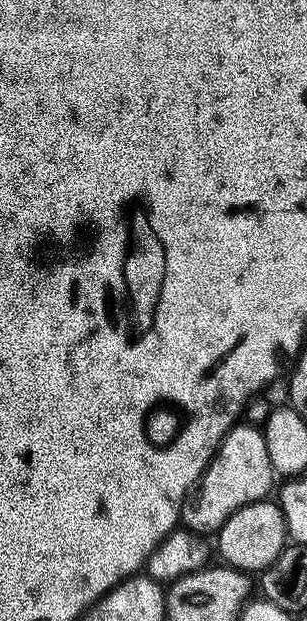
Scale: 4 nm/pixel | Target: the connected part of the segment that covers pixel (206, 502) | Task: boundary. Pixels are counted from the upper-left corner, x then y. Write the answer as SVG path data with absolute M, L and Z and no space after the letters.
M239 423L231 429L222 441L218 454L210 460L201 481L186 498L182 506L181 524L191 534L210 539L217 535L236 515L236 511L244 511L244 507L252 507L256 503L267 500L274 489L276 474L272 467L272 459L268 459L268 443L266 434L261 428L253 429L247 423Z

